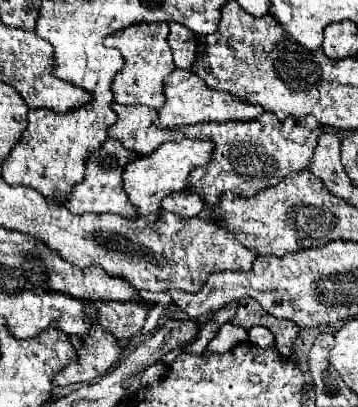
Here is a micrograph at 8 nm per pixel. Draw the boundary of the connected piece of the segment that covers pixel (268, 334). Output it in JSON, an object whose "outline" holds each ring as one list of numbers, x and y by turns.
{"outline":[[254,326,248,331,248,341,260,348,268,348,274,342,272,332,264,326]]}

